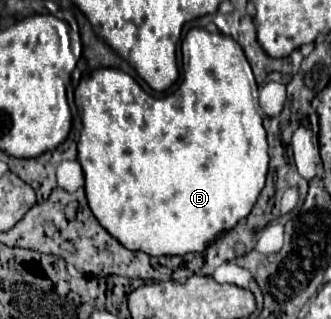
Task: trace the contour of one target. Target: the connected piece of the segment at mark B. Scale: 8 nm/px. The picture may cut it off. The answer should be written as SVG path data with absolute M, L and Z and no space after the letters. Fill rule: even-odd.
M194 27L186 33L182 41L182 69L184 69L184 79L178 91L168 93L164 97L148 95L128 73L120 69L96 69L83 76L75 90L75 104L82 119L82 129L77 142L78 163L82 165L86 177L84 189L88 205L98 223L130 251L144 251L148 255L202 253L220 233L232 229L240 219L244 219L250 213L250 209L260 197L260 191L264 189L269 168L268 143L266 143L263 118L254 105L254 97L250 91L248 77L252 75L252 69L250 63L246 61L242 47L228 35L208 33L204 29ZM128 103L132 103L132 111L136 111L136 107L144 107L144 115L136 115L136 123L128 123Z

